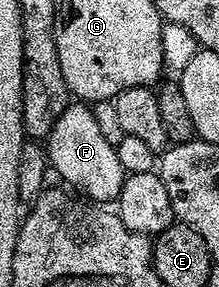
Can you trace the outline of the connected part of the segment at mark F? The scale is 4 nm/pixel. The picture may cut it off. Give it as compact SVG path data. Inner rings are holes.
M71 102L60 113L60 117L53 129L50 130L44 146L49 166L56 169L58 178L63 184L71 183L71 185L66 185L73 188L75 192L83 191L83 193L78 193L98 205L109 204L109 199L110 202L117 200L127 174L120 165L117 146L109 143L104 138L104 133L100 133L100 125L96 125L94 112L85 102Z

